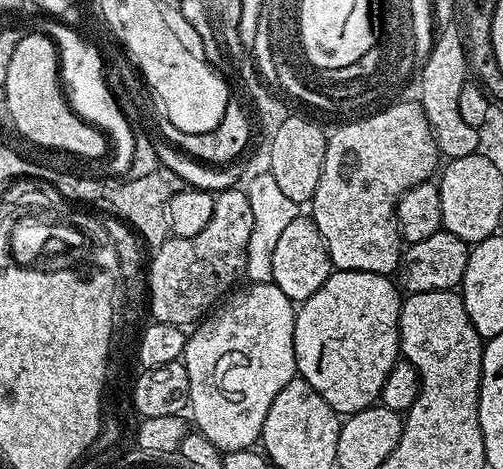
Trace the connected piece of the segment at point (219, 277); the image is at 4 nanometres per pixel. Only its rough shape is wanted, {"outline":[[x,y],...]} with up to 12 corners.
{"outline":[[247,190],[202,233],[151,252],[151,318],[187,328],[235,288],[254,230]]}

